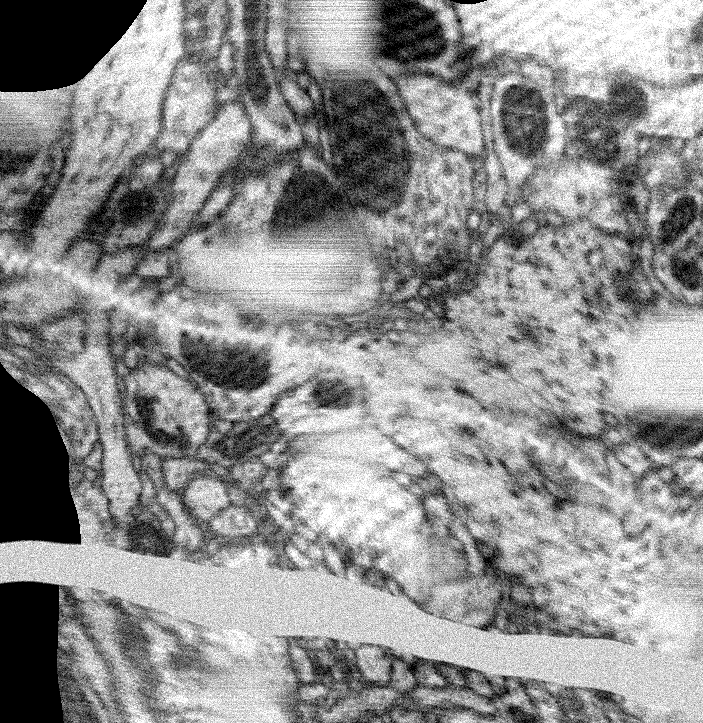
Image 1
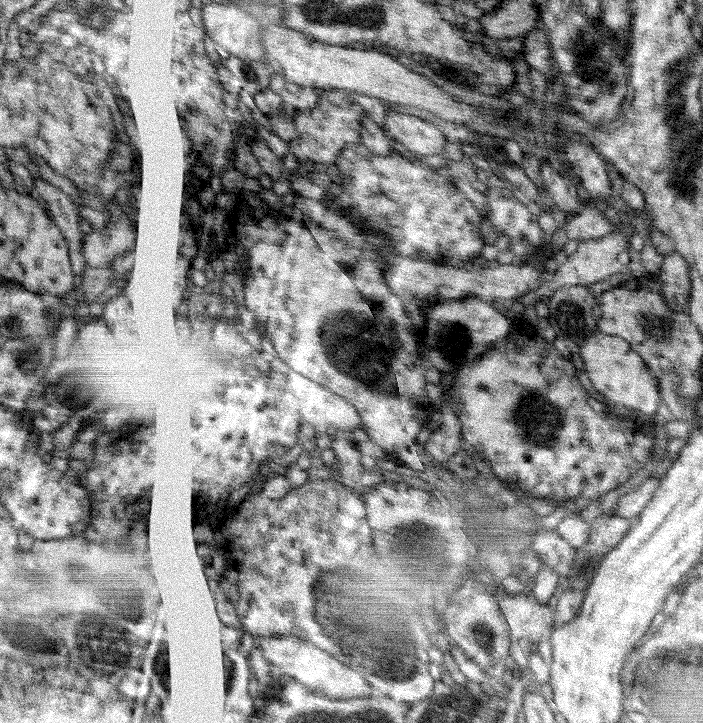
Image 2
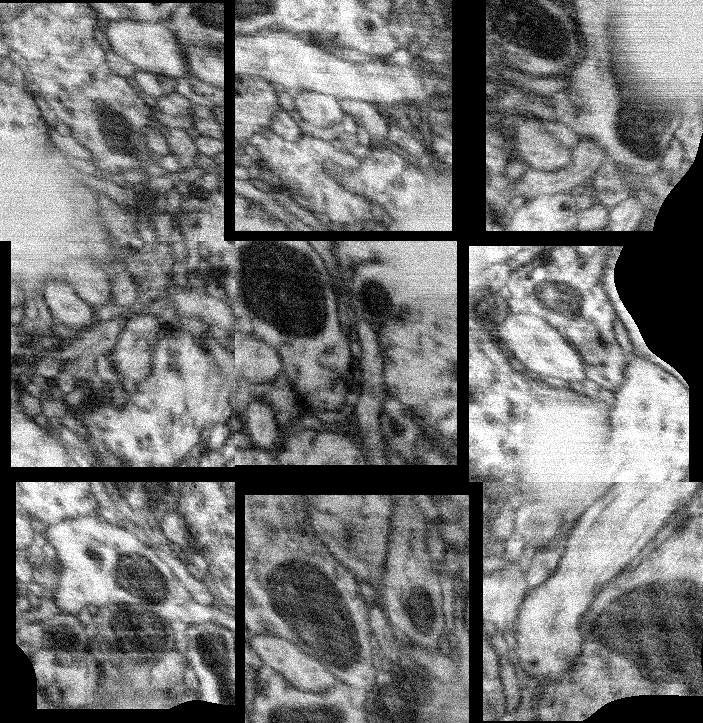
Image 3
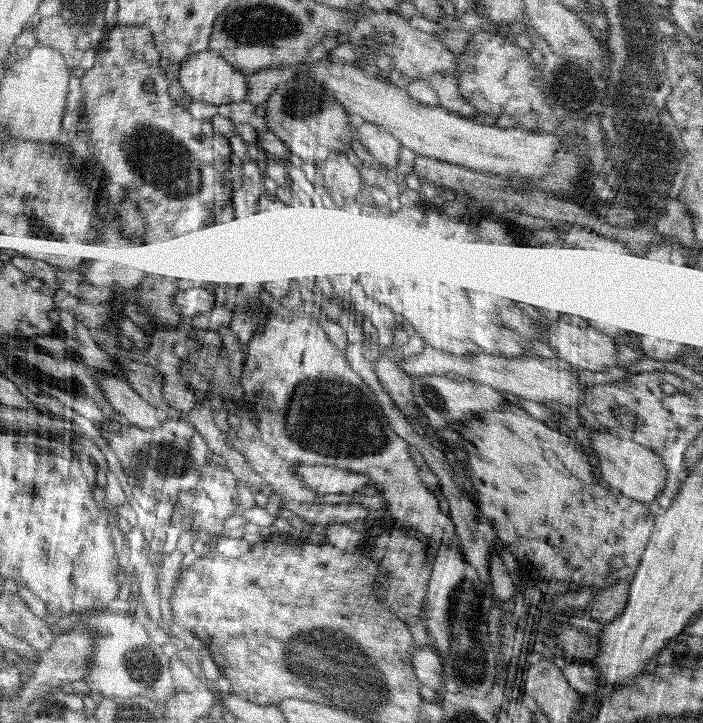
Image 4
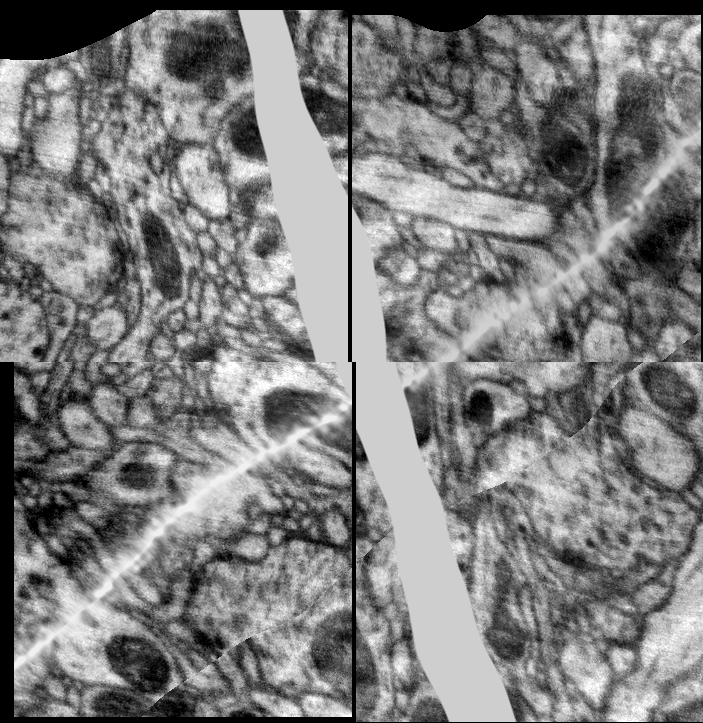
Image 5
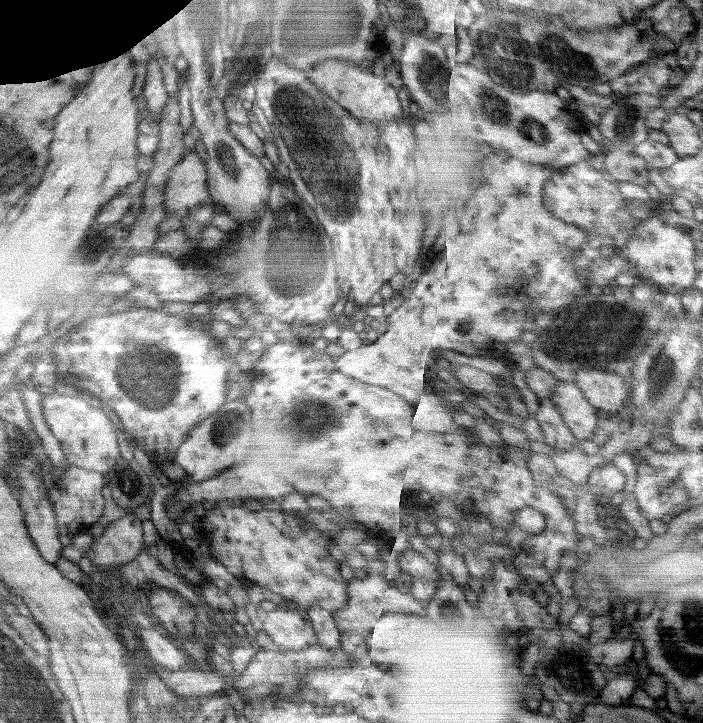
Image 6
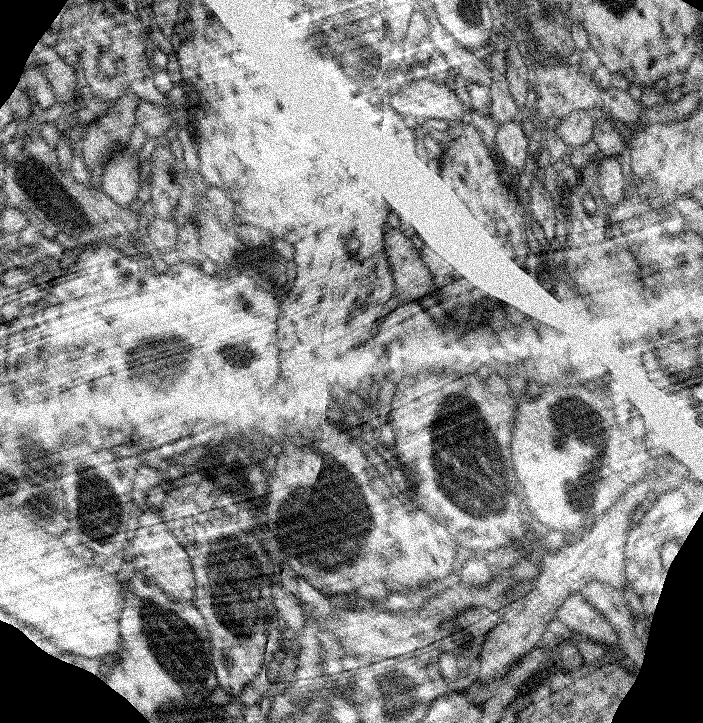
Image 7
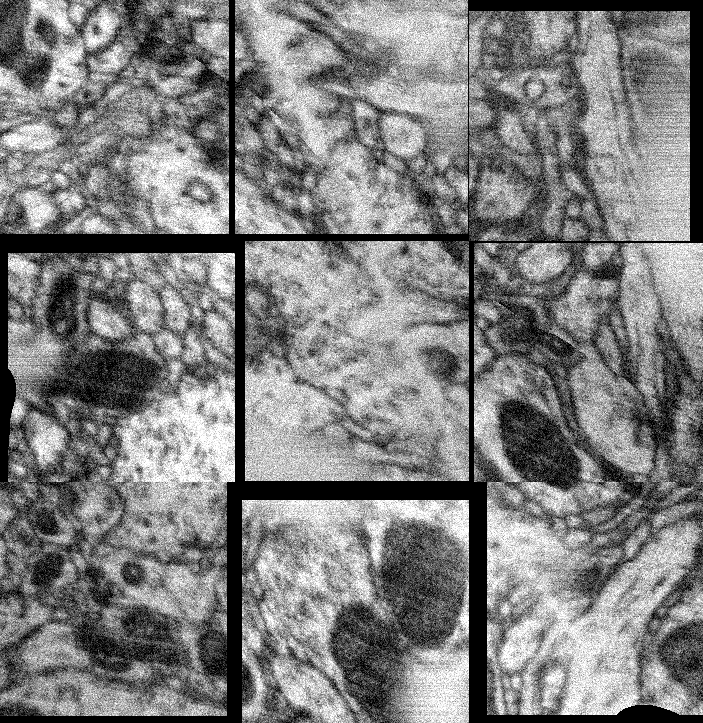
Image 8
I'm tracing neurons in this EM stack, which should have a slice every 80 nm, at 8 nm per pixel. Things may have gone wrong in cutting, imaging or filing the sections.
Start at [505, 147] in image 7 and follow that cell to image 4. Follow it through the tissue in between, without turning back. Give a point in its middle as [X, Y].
[379, 143]

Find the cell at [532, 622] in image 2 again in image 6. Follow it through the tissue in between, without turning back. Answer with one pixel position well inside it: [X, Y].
[185, 188]

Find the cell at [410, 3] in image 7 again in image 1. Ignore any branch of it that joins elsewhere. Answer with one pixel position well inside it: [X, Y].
[549, 711]

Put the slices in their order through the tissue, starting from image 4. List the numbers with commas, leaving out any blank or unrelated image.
4, 5, 3, 2, 6, 8, 1, 7

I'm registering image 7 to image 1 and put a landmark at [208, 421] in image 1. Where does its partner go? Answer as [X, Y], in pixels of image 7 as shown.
[534, 410]

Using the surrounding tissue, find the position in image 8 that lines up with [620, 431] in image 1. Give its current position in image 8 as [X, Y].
[163, 373]

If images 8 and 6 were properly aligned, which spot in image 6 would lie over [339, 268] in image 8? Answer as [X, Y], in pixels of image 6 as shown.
[374, 513]

